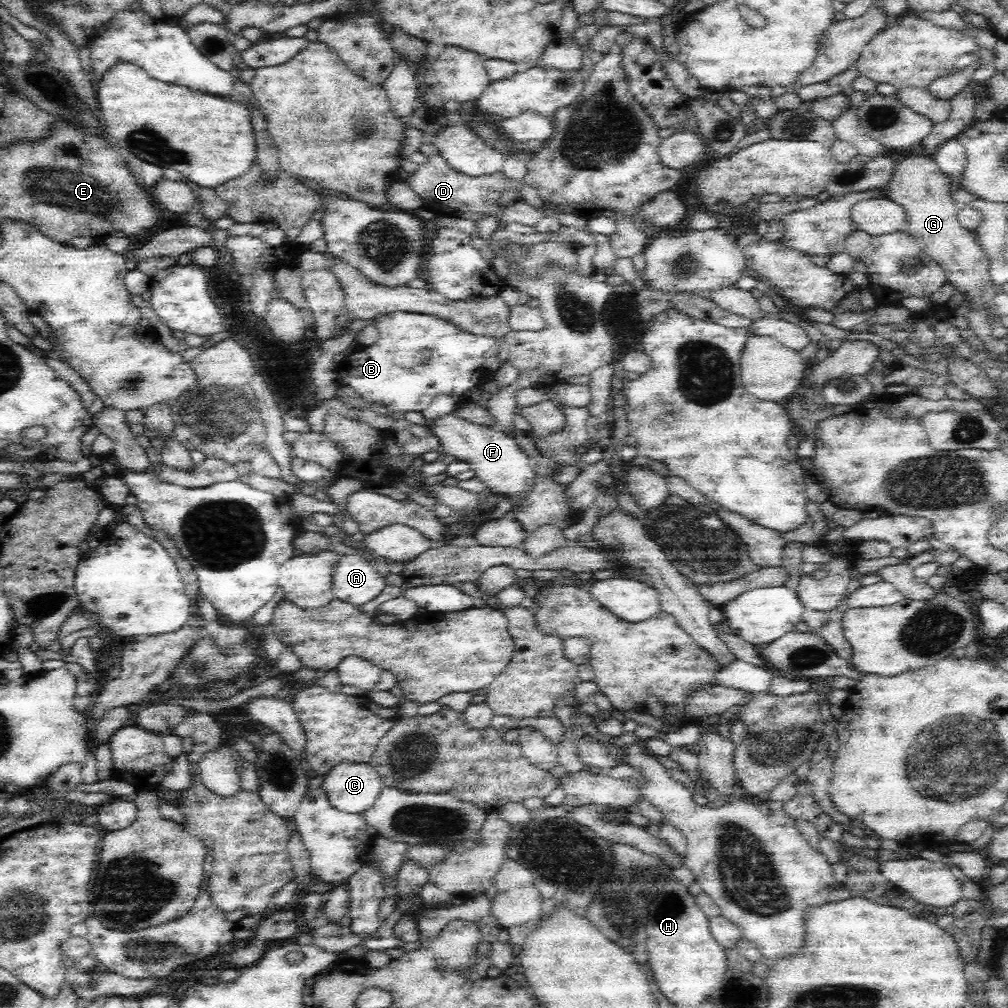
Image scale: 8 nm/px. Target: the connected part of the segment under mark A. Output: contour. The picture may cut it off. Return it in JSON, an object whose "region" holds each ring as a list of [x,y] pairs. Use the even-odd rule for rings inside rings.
{"region":[[[352,551],[352,556],[341,554],[332,580],[332,598],[359,609],[376,600],[385,588],[379,562],[374,557],[363,557],[356,556],[355,551]]]}

